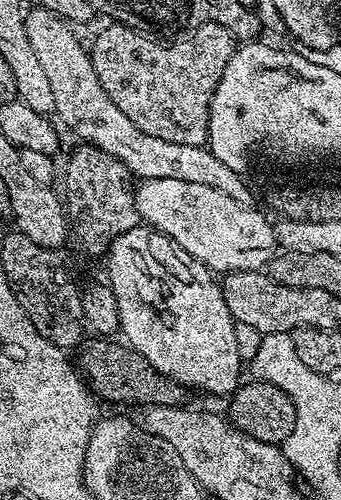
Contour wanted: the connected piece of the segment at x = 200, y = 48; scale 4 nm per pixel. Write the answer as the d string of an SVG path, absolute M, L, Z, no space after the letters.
M113 21L105 24L107 27L99 33L94 39L94 44L89 44L90 60L92 61L92 69L96 69L96 77L100 77L100 85L104 85L104 93L108 93L108 97L112 97L112 105L116 105L116 109L120 109L120 113L128 116L128 121L132 121L132 125L136 125L136 129L140 129L144 133L148 133L148 137L160 137L160 141L176 141L176 145L196 145L197 147L207 146L206 138L208 137L208 117L210 116L210 102L216 93L216 85L220 85L220 77L224 77L224 69L228 66L228 61L232 61L236 50L236 40L234 35L224 29L224 25L219 23L205 23L199 27L195 27L185 37L178 37L175 43L161 43L161 38L151 37L145 31L139 31L136 27L129 27L123 23Z

